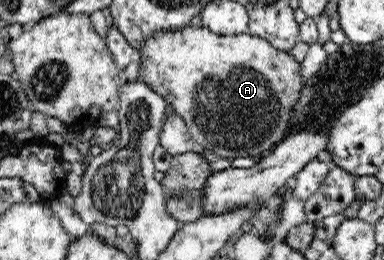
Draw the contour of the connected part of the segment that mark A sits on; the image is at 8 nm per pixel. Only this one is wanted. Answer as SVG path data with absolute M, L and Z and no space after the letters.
M190 26L183 31L150 37L139 56L143 62L140 80L166 99L170 110L185 120L192 138L218 158L244 156L259 159L270 153L284 138L304 86L302 65L293 55L250 33L224 36L206 28Z

